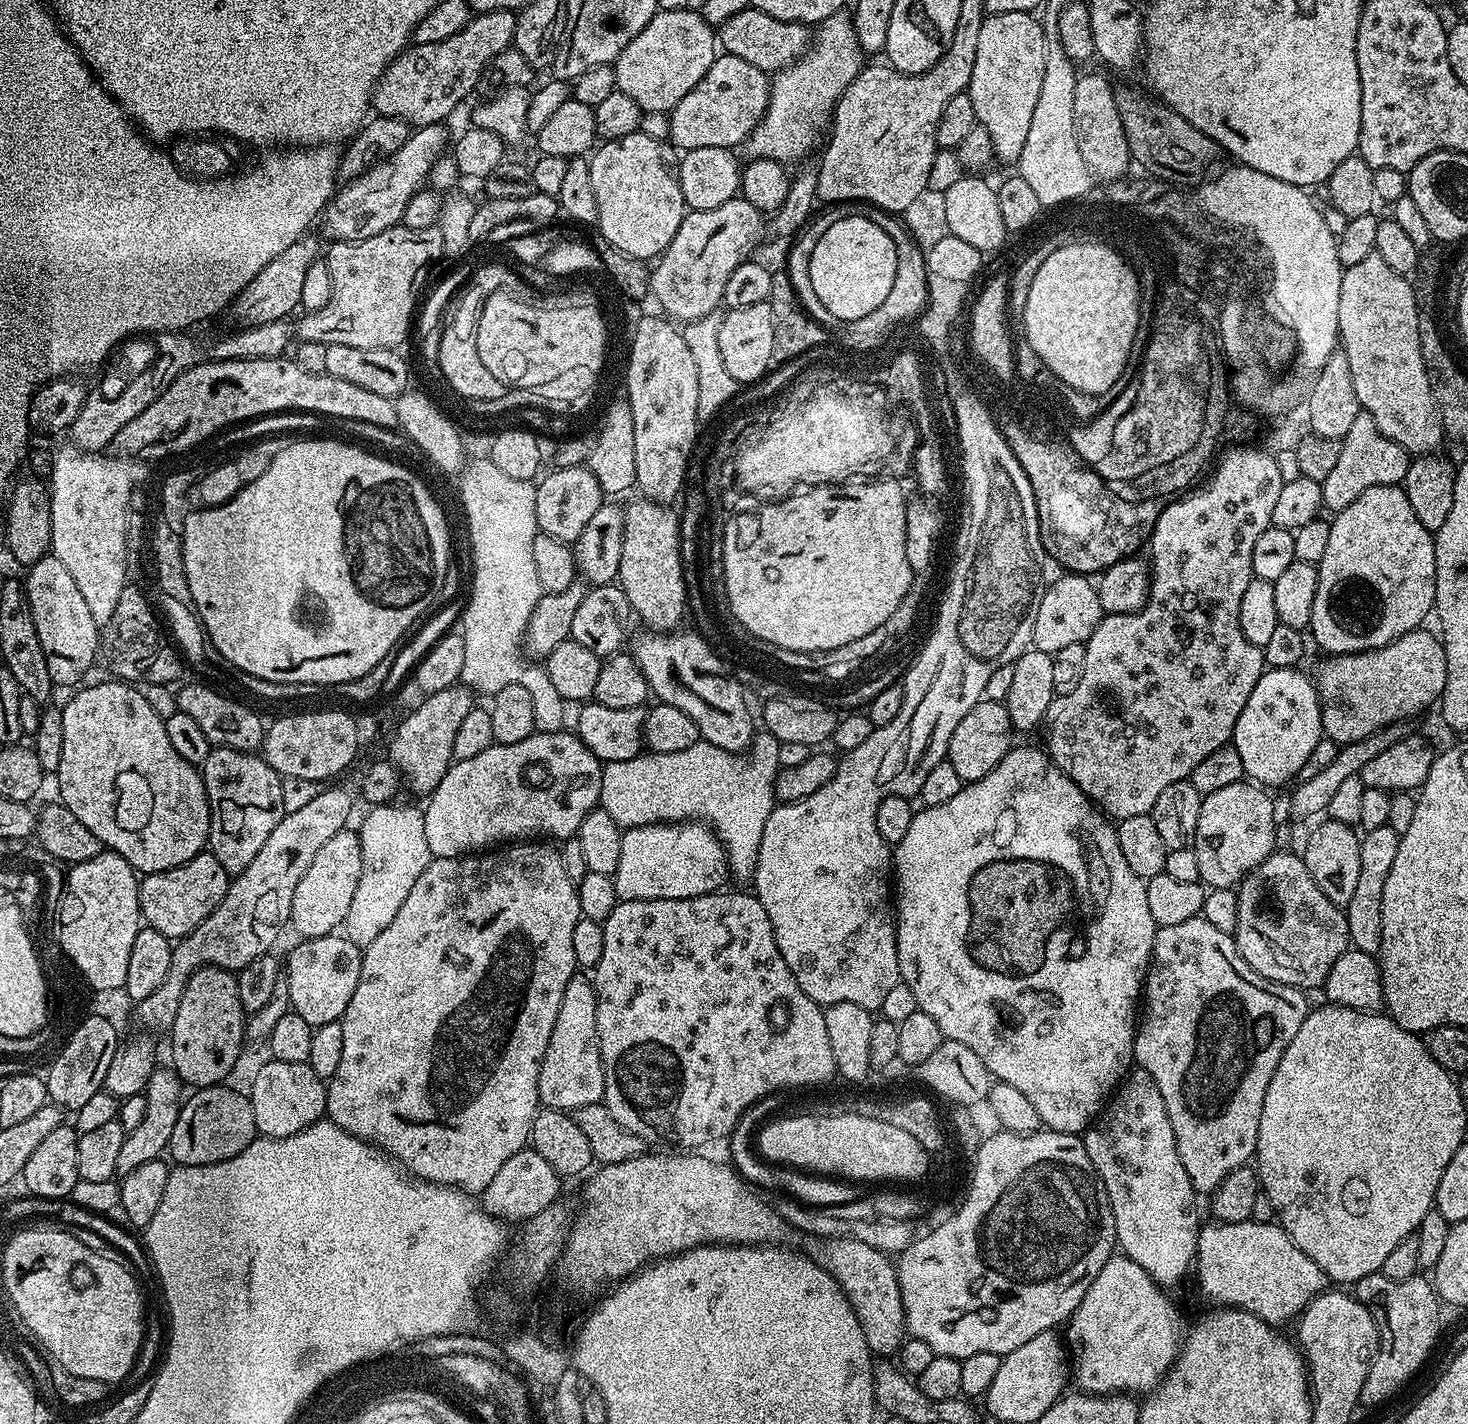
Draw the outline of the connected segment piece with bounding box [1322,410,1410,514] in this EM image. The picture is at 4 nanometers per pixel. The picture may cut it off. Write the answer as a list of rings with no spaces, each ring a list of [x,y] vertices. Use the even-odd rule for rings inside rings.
[[[1361,410],[1358,418],[1354,418],[1350,430],[1346,430],[1344,439],[1340,441],[1338,463],[1322,482],[1324,508],[1335,514],[1346,510],[1346,506],[1350,506],[1350,502],[1354,502],[1358,494],[1366,494],[1370,486],[1403,485],[1409,463],[1410,454],[1407,450],[1398,446],[1398,442],[1386,438],[1386,434],[1378,430],[1378,422],[1374,422],[1368,412]]]

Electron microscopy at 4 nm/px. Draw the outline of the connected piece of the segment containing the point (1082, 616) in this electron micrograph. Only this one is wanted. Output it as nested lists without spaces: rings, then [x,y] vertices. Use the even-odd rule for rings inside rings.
[[[1064,574],[1061,580],[1056,580],[1045,587],[1042,602],[1038,602],[1038,614],[1034,618],[1031,647],[1038,652],[1057,654],[1067,648],[1087,644],[1090,634],[1104,619],[1106,613],[1095,583],[1092,584],[1087,575]]]

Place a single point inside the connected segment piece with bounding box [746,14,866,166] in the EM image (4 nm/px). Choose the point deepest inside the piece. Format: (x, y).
(804, 95)

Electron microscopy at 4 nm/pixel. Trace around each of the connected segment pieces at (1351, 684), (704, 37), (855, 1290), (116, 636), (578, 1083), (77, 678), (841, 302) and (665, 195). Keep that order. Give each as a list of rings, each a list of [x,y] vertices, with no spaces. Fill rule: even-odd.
[[[1417,630],[1402,634],[1385,648],[1375,648],[1369,652],[1351,652],[1341,656],[1331,654],[1323,657],[1324,661],[1314,671],[1316,692],[1320,695],[1320,713],[1322,714],[1323,735],[1343,746],[1358,742],[1388,724],[1411,721],[1411,716],[1424,712],[1435,705],[1446,686],[1446,654],[1441,637],[1435,631]]]
[[[660,10],[648,25],[622,50],[615,62],[616,87],[638,102],[641,113],[667,112],[702,82],[718,55],[718,36],[696,10]]]
[[[844,1234],[839,1238],[825,1239],[821,1243],[824,1245],[820,1248],[818,1263],[832,1275],[846,1294],[862,1326],[862,1334],[866,1334],[868,1348],[877,1357],[895,1357],[906,1339],[902,1290],[898,1282],[896,1264],[888,1261],[891,1259],[874,1246],[866,1246],[866,1242],[848,1236]]]
[[[127,584],[102,632],[102,654],[107,657],[106,662],[113,671],[111,673],[117,679],[132,684],[172,686],[174,682],[181,683],[185,679],[185,661],[181,653],[173,645],[170,646],[163,640],[158,620],[143,592],[136,584]]]
[[[577,974],[566,982],[566,991],[562,994],[562,1006],[558,1006],[558,1022],[554,1022],[554,1034],[550,1034],[550,1046],[546,1046],[546,1058],[542,1058],[542,1070],[538,1074],[538,1094],[544,1108],[559,1108],[562,1112],[575,1113],[576,1109],[591,1104],[599,1104],[604,1099],[604,1067],[600,1057],[600,1043],[598,1042],[598,1026],[596,1025],[596,990],[587,975]]]
[[[32,566],[27,569],[24,587],[26,598],[29,602],[33,624],[35,625],[40,646],[46,658],[46,665],[50,672],[50,678],[53,680],[55,687],[70,686],[69,688],[79,685],[81,680],[91,668],[94,658],[100,648],[100,626],[94,622],[94,618],[85,603],[70,571],[61,566],[54,568],[44,568],[45,566]]]
[[[849,216],[835,222],[826,234],[818,238],[810,258],[810,279],[814,291],[838,322],[866,318],[886,301],[886,294],[894,286],[894,242],[864,216]]]
[[[638,131],[626,134],[626,138],[603,141],[591,153],[588,160],[590,166],[590,183],[594,185],[594,198],[598,198],[598,218],[595,227],[599,235],[604,237],[612,248],[634,259],[651,261],[665,252],[678,234],[678,226],[682,226],[682,218],[686,211],[682,198],[682,186],[678,182],[680,156],[671,143],[655,140]]]

